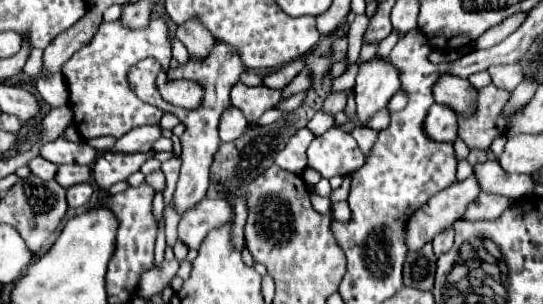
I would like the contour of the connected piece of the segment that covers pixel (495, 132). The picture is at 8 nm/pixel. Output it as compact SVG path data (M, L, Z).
M486 86L478 92L478 110L472 118L458 118L458 136L470 146L486 150L496 136L506 134L508 120L502 118L502 108L508 102L510 92L496 86Z

